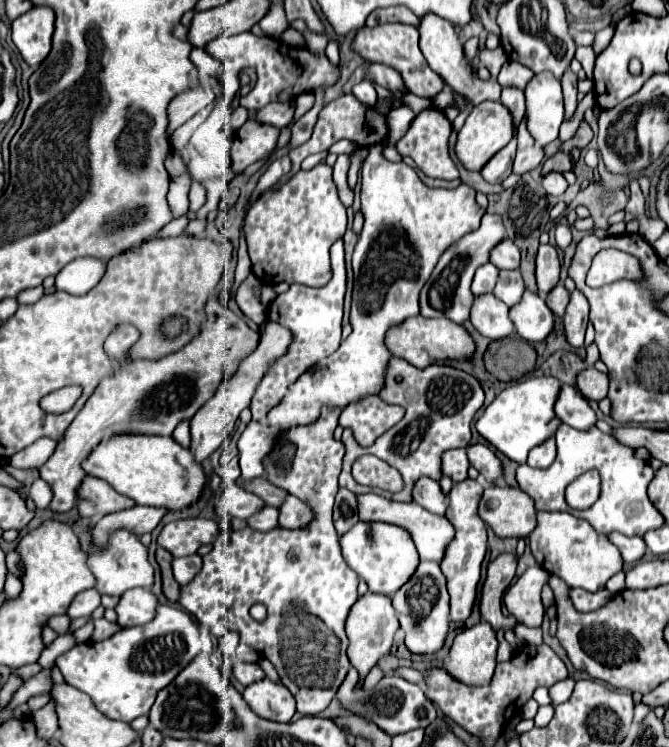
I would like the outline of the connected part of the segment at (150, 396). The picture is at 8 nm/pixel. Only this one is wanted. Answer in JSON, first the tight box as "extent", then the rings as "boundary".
{"extent":[39,298,259,512],"boundary":[[[213,298],[213,300],[207,302],[205,314],[207,314],[207,320],[205,320],[203,332],[193,342],[189,342],[185,348],[181,348],[179,352],[169,354],[169,356],[165,356],[163,360],[157,360],[157,362],[153,362],[153,360],[137,360],[133,364],[125,364],[117,376],[103,380],[95,388],[93,396],[87,400],[83,410],[77,414],[77,418],[67,428],[65,438],[57,444],[55,454],[39,470],[41,478],[45,482],[49,482],[51,488],[53,488],[53,500],[49,504],[49,508],[53,512],[67,512],[67,510],[71,510],[75,506],[75,502],[77,502],[77,486],[81,486],[81,482],[87,476],[87,472],[83,472],[81,464],[85,462],[85,456],[89,456],[89,452],[93,452],[93,448],[97,444],[101,444],[101,440],[107,440],[109,436],[117,436],[117,434],[171,436],[175,426],[181,424],[183,420],[191,420],[197,414],[197,410],[201,406],[205,406],[209,398],[213,398],[213,394],[227,380],[227,376],[233,376],[237,372],[241,360],[247,358],[251,352],[255,352],[255,348],[259,344],[259,332],[251,330],[241,318],[237,318],[229,308],[225,308],[219,298]]]}

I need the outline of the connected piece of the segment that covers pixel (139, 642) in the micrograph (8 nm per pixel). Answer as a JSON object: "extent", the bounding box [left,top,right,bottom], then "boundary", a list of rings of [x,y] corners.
{"extent":[57,606,201,722],"boundary":[[[161,606],[157,608],[155,620],[151,620],[145,626],[133,626],[133,628],[121,628],[115,636],[101,640],[101,642],[85,642],[73,646],[69,652],[57,658],[57,668],[65,676],[67,684],[75,686],[77,690],[85,692],[93,704],[109,716],[111,720],[121,720],[121,722],[131,722],[137,716],[143,716],[151,710],[155,696],[161,688],[169,686],[173,678],[201,652],[201,632],[197,622],[179,608],[173,606]]]}

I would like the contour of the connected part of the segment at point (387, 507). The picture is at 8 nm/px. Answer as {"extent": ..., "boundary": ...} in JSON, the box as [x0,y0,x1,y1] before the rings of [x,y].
{"extent":[357,494,453,562],"boundary":[[[359,494],[357,502],[359,502],[359,516],[363,522],[389,522],[389,524],[407,528],[413,536],[413,542],[419,550],[421,560],[441,562],[441,556],[445,556],[445,548],[447,548],[449,540],[453,540],[453,524],[449,524],[449,520],[445,516],[435,516],[415,502],[409,502],[409,504],[393,502],[383,496],[377,496],[377,494]]]}

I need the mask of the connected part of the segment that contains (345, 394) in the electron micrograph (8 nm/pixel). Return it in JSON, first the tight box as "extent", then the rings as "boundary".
{"extent":[237,144,485,480],"boundary":[[[383,144],[369,146],[369,154],[361,168],[361,184],[365,224],[353,252],[353,332],[341,342],[335,354],[301,374],[293,388],[289,388],[285,400],[271,408],[265,420],[247,424],[237,444],[241,480],[265,476],[265,464],[261,464],[261,460],[265,460],[273,450],[273,444],[277,444],[277,432],[281,432],[281,428],[313,424],[323,408],[343,410],[367,396],[379,396],[389,360],[393,358],[389,348],[385,348],[387,330],[401,324],[405,318],[419,314],[419,292],[429,280],[437,260],[467,232],[477,230],[479,220],[485,214],[475,202],[475,190],[471,186],[461,184],[455,190],[429,188],[405,162],[389,162],[383,156]]]}

